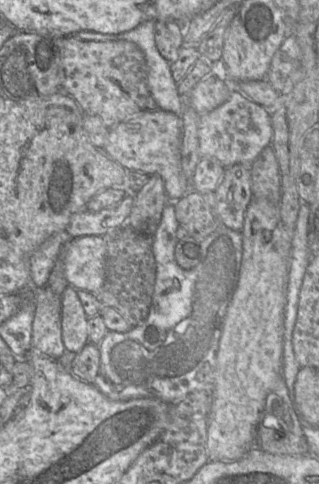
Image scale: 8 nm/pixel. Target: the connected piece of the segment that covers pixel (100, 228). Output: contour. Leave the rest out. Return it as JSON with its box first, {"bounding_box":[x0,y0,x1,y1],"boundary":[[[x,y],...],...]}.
{"bounding_box":[66,194,136,238],"boundary":[[[136,194],[126,195],[116,206],[97,212],[88,210],[72,215],[66,228],[70,238],[87,235],[103,236],[109,231],[126,225]]]}

